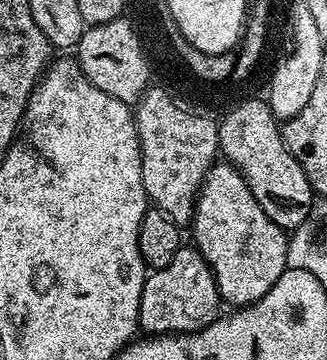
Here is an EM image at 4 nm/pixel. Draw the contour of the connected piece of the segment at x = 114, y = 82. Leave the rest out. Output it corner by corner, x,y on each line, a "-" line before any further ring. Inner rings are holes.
123,16
115,17
110,23
87,26
80,44
74,50
74,57
86,79
90,79
98,91
114,95
114,99
135,103
143,97
144,90
149,88
149,59
135,26

